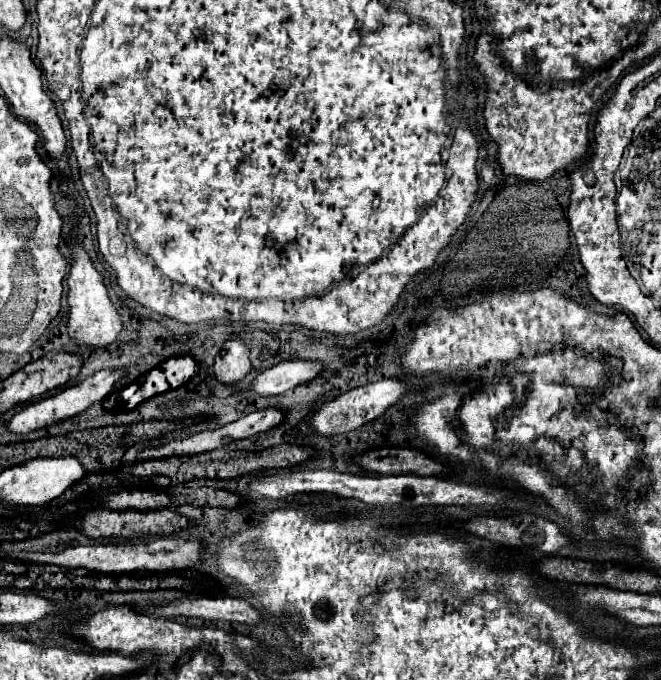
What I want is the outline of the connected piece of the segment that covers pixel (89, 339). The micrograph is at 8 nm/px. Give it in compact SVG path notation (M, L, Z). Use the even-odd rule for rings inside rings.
M73 240L69 242L69 248L73 252L73 266L67 278L69 284L69 292L67 292L67 302L69 302L69 324L67 324L67 332L69 338L79 346L79 348L107 348L109 344L113 344L121 332L121 320L117 310L113 308L109 296L107 296L107 288L103 284L103 276L95 270L91 258L87 256L87 252L83 250L83 246Z

